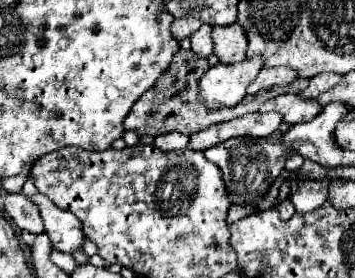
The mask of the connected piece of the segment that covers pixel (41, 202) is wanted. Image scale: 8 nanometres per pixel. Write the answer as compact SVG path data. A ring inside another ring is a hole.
M36 193L30 199L40 209L46 233L48 233L54 249L64 251L64 253L72 253L76 249L82 249L82 241L84 241L82 225L80 225L80 221L72 213L66 213L60 207L56 207L42 193Z

